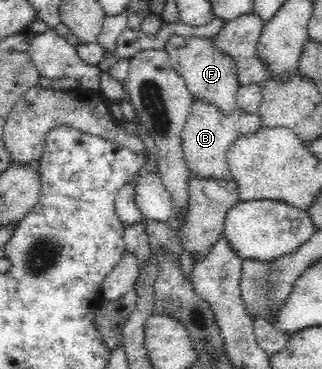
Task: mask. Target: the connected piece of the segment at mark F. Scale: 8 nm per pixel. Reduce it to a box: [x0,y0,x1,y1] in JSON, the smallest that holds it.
[164,33,241,115]

